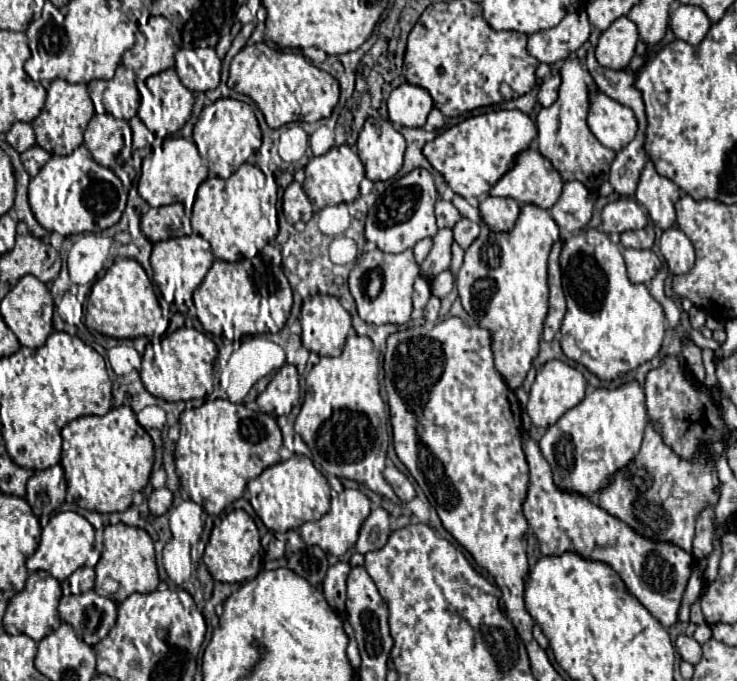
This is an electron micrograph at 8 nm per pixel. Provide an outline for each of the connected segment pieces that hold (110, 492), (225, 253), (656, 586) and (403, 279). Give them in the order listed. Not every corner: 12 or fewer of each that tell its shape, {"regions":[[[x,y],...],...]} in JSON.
{"regions":[[[129,406],[63,432],[67,492],[123,512],[153,468]],[[243,164],[207,178],[193,232],[225,262],[253,258],[277,236],[265,174]],[[523,432],[523,514],[543,556],[611,566],[665,626],[693,556],[559,492]],[[363,252],[349,290],[369,324],[411,320],[413,252]]]}

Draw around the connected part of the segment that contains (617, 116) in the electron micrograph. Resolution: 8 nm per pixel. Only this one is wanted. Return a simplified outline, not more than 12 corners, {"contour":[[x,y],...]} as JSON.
{"contour":[[589,92],[589,128],[619,152],[637,134],[631,108]]}

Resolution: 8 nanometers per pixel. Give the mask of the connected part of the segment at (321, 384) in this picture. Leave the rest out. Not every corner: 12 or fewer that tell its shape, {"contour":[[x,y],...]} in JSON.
{"contour":[[351,334],[307,374],[295,432],[325,474],[383,478],[379,352]]}

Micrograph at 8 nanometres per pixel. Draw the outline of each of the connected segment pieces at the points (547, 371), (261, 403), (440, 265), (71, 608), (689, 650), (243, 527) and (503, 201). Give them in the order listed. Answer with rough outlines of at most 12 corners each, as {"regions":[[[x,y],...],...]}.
{"regions":[[[549,360],[529,392],[527,414],[553,426],[585,398],[579,370]],[[285,364],[257,396],[257,406],[273,418],[299,404],[299,376]],[[441,228],[421,264],[421,274],[435,278],[451,264],[453,232]],[[63,596],[61,618],[95,646],[115,624],[111,598]],[[685,634],[675,640],[677,652],[689,664],[701,660],[701,644]],[[231,510],[217,520],[203,562],[219,582],[261,570],[253,518]],[[491,198],[479,206],[497,232],[513,230],[521,206],[513,198]]]}

